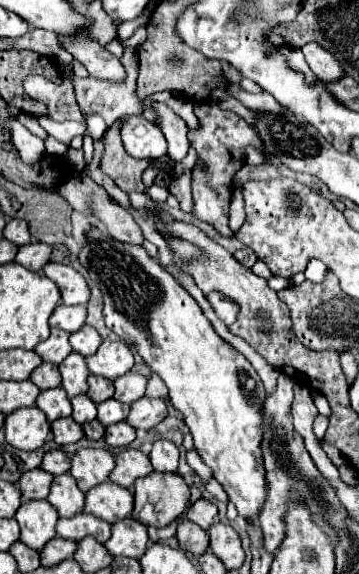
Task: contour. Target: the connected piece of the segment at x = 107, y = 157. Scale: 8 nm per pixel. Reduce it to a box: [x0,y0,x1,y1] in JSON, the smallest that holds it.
[99,121,153,193]

